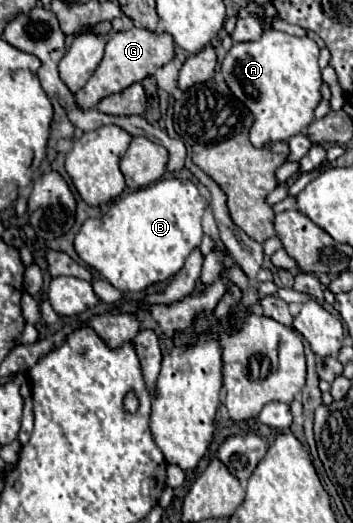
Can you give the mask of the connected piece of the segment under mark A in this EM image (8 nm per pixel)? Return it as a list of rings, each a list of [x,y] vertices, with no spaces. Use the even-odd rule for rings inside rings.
[[[264,30],[262,38],[256,42],[238,42],[230,48],[222,62],[222,74],[228,84],[228,88],[234,92],[234,96],[240,102],[246,102],[246,106],[252,110],[256,116],[254,126],[250,130],[250,142],[256,148],[266,148],[266,144],[274,144],[280,140],[288,140],[294,134],[304,132],[310,122],[314,120],[314,110],[318,106],[320,98],[320,68],[318,68],[318,54],[320,48],[316,42],[308,36],[290,36],[286,32],[276,32],[276,30]]]

